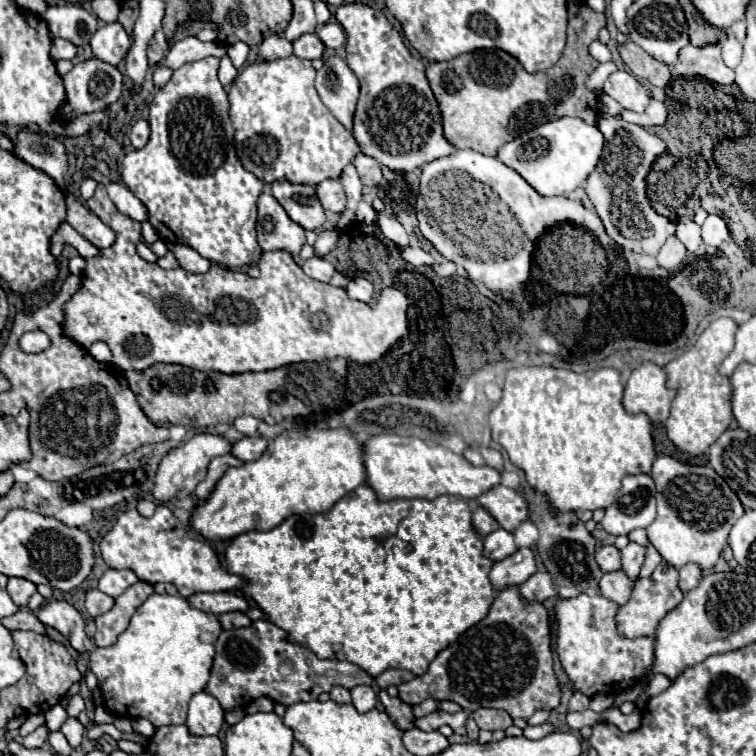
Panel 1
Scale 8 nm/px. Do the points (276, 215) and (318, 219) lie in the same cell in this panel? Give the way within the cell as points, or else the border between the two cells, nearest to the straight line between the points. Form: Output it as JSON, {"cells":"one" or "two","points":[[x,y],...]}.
{"cells":"two","points":[[269,189],[272,196],[286,210],[286,214],[294,222],[300,224],[302,228],[305,228],[306,232]]}

